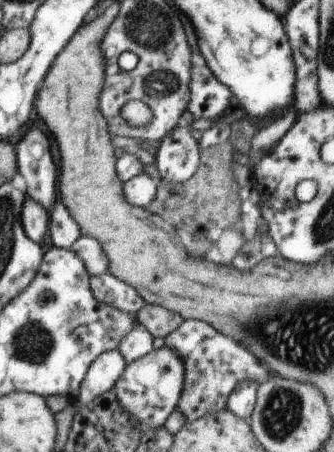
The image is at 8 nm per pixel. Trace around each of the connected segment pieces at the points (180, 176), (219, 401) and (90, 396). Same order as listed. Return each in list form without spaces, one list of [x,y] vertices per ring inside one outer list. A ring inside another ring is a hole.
[[[184,119],[179,122],[179,125],[168,134],[158,144],[158,151],[156,152],[155,164],[160,173],[160,183],[171,182],[180,183],[186,180],[191,180],[201,164],[202,148],[200,142],[197,142],[193,136],[191,136],[191,124],[188,124]]]
[[[186,319],[165,339],[165,344],[177,350],[185,360],[185,388],[178,409],[185,414],[188,422],[228,408],[229,396],[241,382],[253,380],[261,385],[273,375],[267,363],[261,363],[247,346],[217,332],[211,324],[199,319]]]
[[[120,349],[103,353],[89,368],[81,384],[79,396],[71,402],[73,408],[79,410],[82,406],[89,406],[98,396],[113,390],[127,365]]]

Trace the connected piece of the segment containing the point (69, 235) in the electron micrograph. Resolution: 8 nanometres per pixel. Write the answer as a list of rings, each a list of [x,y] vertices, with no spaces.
[[[62,198],[57,199],[53,210],[49,213],[49,241],[55,247],[63,247],[71,250],[73,244],[82,237],[81,226],[71,216]]]

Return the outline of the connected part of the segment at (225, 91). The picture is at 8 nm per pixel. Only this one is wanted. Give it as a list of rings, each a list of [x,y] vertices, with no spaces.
[[[209,65],[193,66],[190,85],[191,100],[187,112],[193,116],[193,121],[199,118],[219,118],[231,104],[233,91],[223,84]]]

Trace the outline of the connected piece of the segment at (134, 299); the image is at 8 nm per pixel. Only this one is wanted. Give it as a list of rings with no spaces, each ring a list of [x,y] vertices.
[[[111,273],[93,276],[90,280],[94,294],[101,302],[137,316],[148,305],[136,287],[115,278]]]

